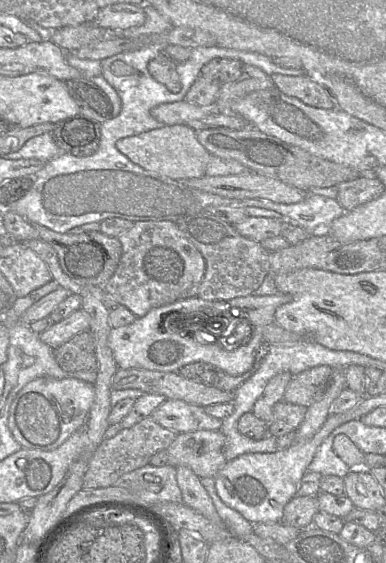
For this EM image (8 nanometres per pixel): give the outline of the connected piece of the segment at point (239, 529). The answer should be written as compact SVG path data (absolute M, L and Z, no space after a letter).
M214 477L200 478L200 481L211 497L229 533L241 540L249 536L253 532L253 524L247 521L238 511L230 508L221 500L216 491Z

